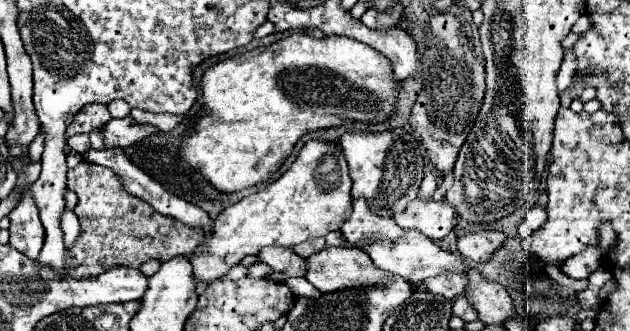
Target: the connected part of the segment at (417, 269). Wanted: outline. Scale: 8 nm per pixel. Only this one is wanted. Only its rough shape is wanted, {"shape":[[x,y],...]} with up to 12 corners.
{"shape":[[416,230],[398,242],[364,246],[380,270],[412,286],[424,278],[466,274],[460,256]]}

